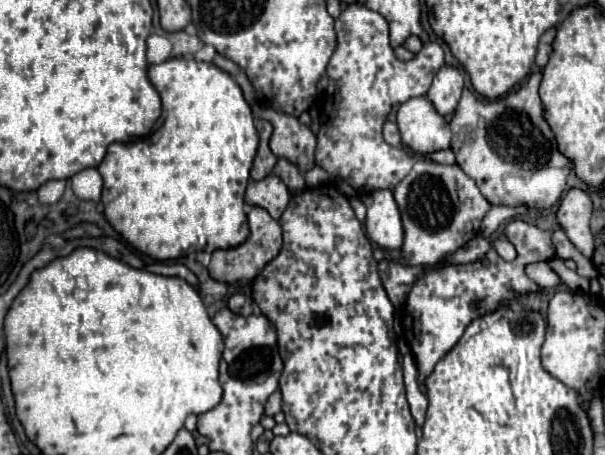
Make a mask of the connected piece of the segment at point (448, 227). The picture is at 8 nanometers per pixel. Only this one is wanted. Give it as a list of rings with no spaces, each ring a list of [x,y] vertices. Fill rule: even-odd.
[[[418,160],[410,174],[396,186],[394,198],[404,222],[402,254],[410,266],[440,264],[444,254],[458,250],[478,234],[482,218],[490,210],[476,182],[458,164],[426,164]],[[446,212],[452,212],[452,216],[446,216]]]

